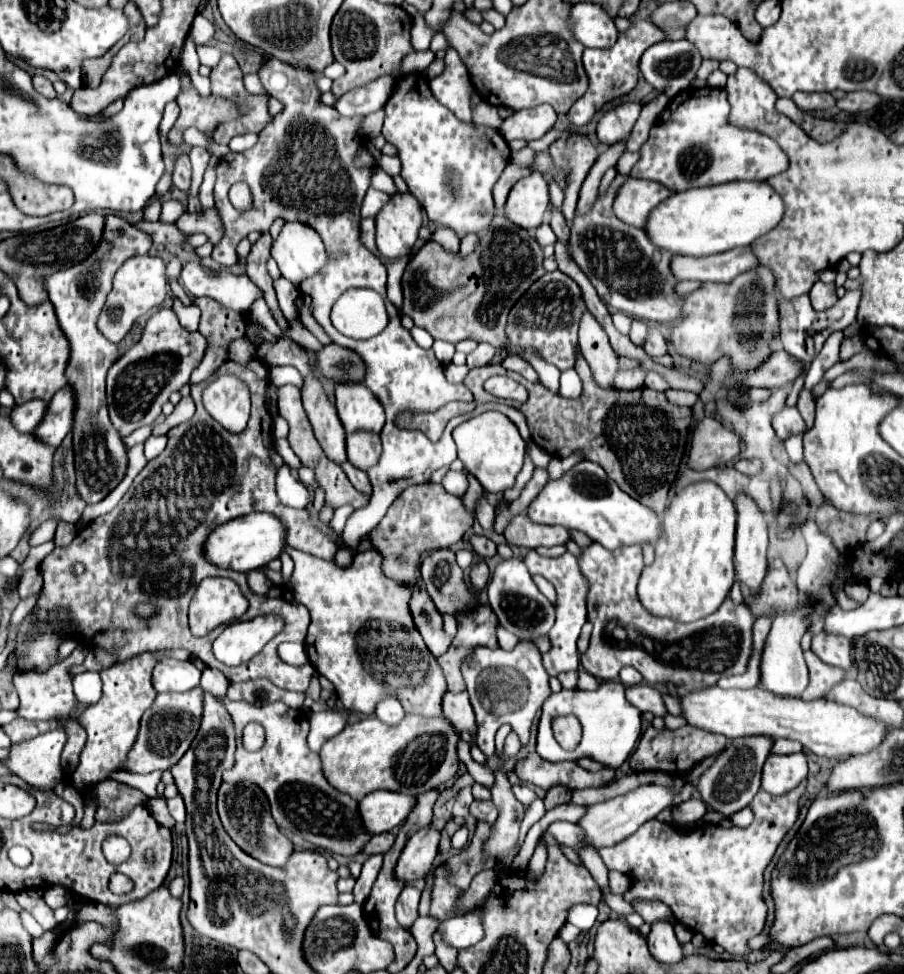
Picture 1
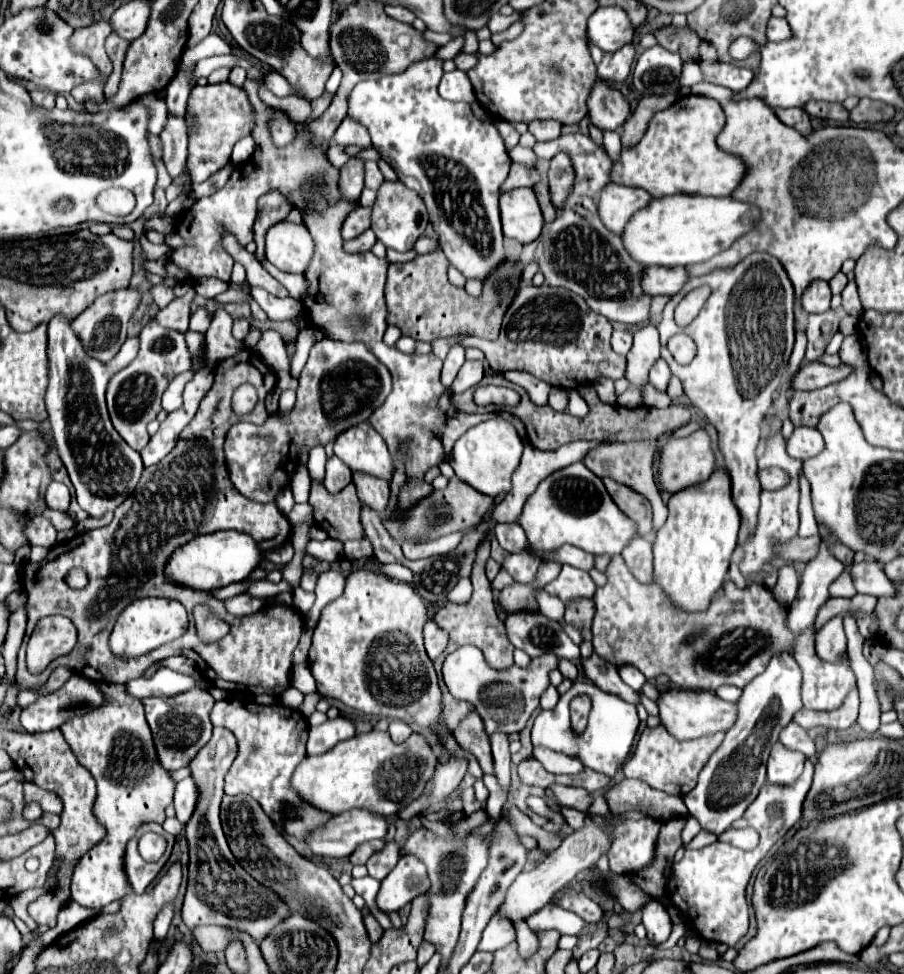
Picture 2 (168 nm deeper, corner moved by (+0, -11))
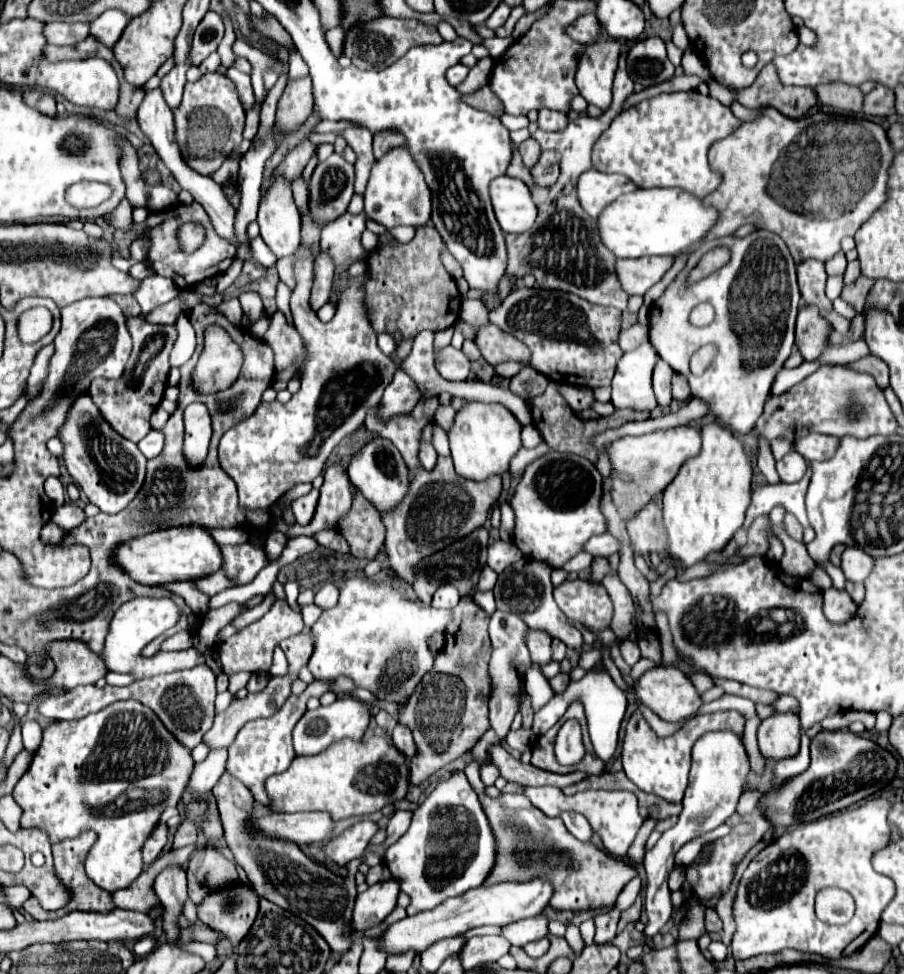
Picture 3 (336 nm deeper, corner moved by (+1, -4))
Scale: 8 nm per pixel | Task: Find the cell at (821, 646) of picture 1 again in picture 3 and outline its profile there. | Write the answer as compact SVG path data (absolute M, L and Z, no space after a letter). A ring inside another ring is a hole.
M830 587L824 591L824 615L834 623L844 623L854 617L858 605L846 591Z

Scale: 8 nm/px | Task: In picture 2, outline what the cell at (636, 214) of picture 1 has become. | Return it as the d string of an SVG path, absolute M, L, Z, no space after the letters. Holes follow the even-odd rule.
M609 184L599 196L599 216L613 234L623 234L627 220L631 220L631 216L645 208L651 200L653 198L641 188Z

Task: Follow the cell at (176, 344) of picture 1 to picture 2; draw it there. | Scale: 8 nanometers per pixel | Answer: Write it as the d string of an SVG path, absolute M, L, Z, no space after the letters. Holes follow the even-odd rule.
M149 320L139 334L139 342L141 346L137 358L127 368L117 372L107 388L107 408L111 414L111 422L119 432L119 436L137 452L145 448L149 442L147 424L157 418L161 410L161 396L167 390L169 382L177 374L191 368L183 332L163 328L157 320Z

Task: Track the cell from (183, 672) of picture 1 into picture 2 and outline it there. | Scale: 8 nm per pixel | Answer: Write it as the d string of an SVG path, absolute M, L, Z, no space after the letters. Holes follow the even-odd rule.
M159 668L149 680L137 678L129 682L129 690L133 696L149 698L149 696L177 696L179 692L187 692L191 688L203 688L209 690L209 682L203 680L203 676L185 676L179 672L173 672L169 668Z

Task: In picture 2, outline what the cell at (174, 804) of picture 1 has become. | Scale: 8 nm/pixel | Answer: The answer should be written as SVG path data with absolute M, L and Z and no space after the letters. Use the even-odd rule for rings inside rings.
M181 780L175 787L175 810L177 810L177 818L185 824L193 810L195 810L195 802L197 802L197 788L193 784L193 780Z

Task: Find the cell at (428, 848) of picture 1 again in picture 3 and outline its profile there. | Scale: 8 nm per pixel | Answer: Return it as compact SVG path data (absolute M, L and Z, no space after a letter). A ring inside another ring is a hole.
M390 879L384 883L370 885L364 893L356 897L354 903L354 931L366 931L370 927L380 925L390 911L396 907L396 897L398 897L398 881Z

